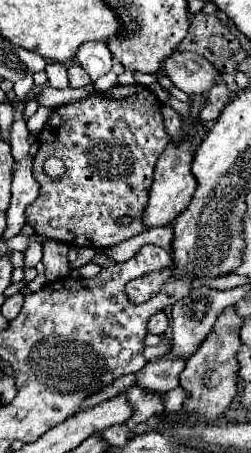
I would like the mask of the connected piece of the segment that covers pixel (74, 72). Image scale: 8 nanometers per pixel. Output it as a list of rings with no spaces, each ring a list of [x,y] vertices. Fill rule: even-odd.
[[[71,65],[69,67],[69,81],[71,81],[71,87],[83,87],[89,83],[89,75],[79,65]]]

